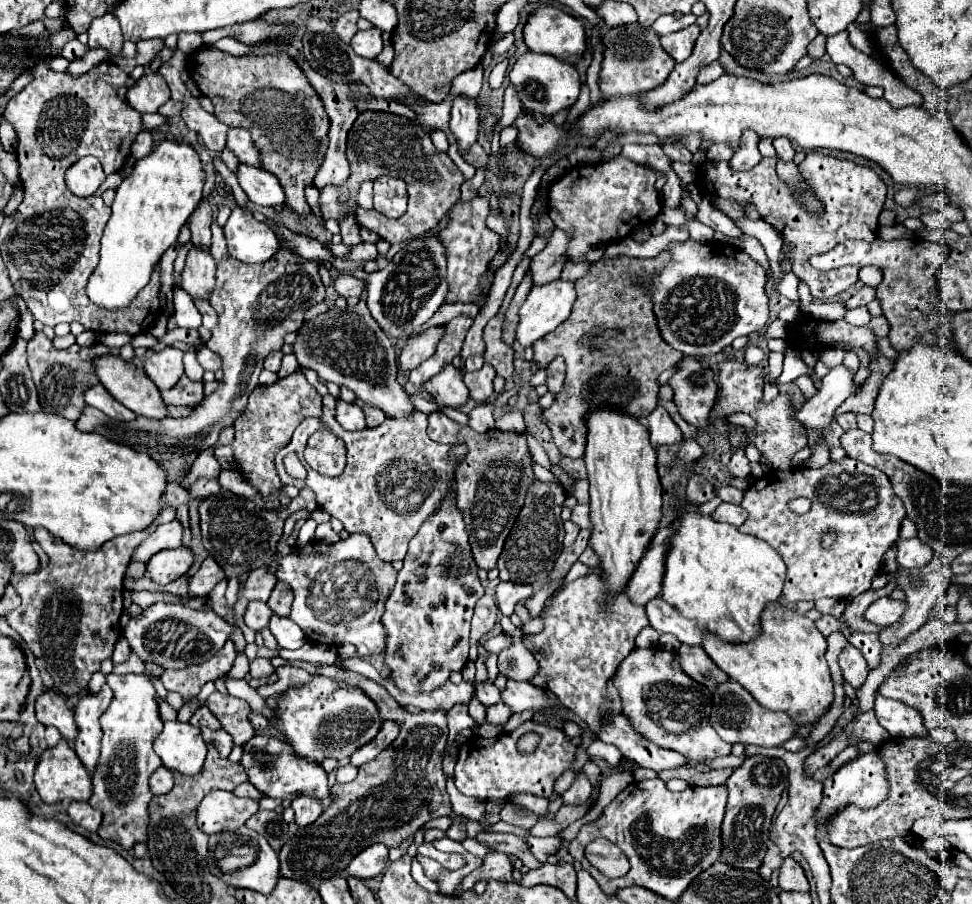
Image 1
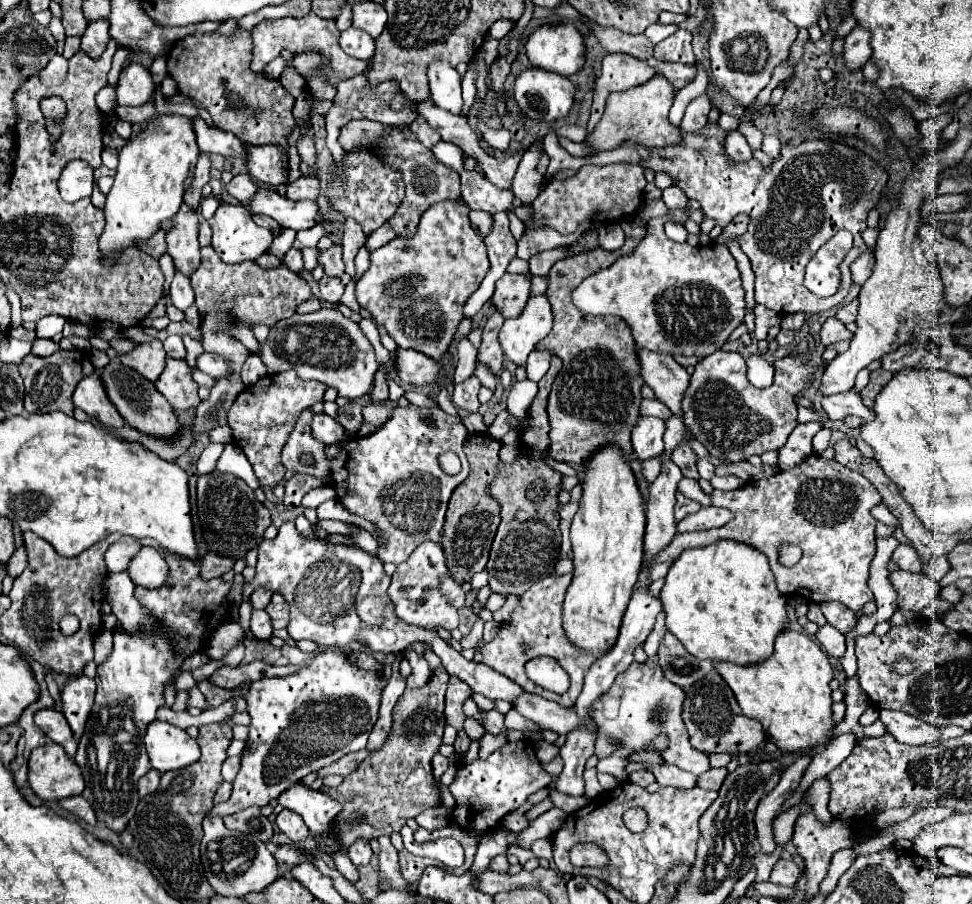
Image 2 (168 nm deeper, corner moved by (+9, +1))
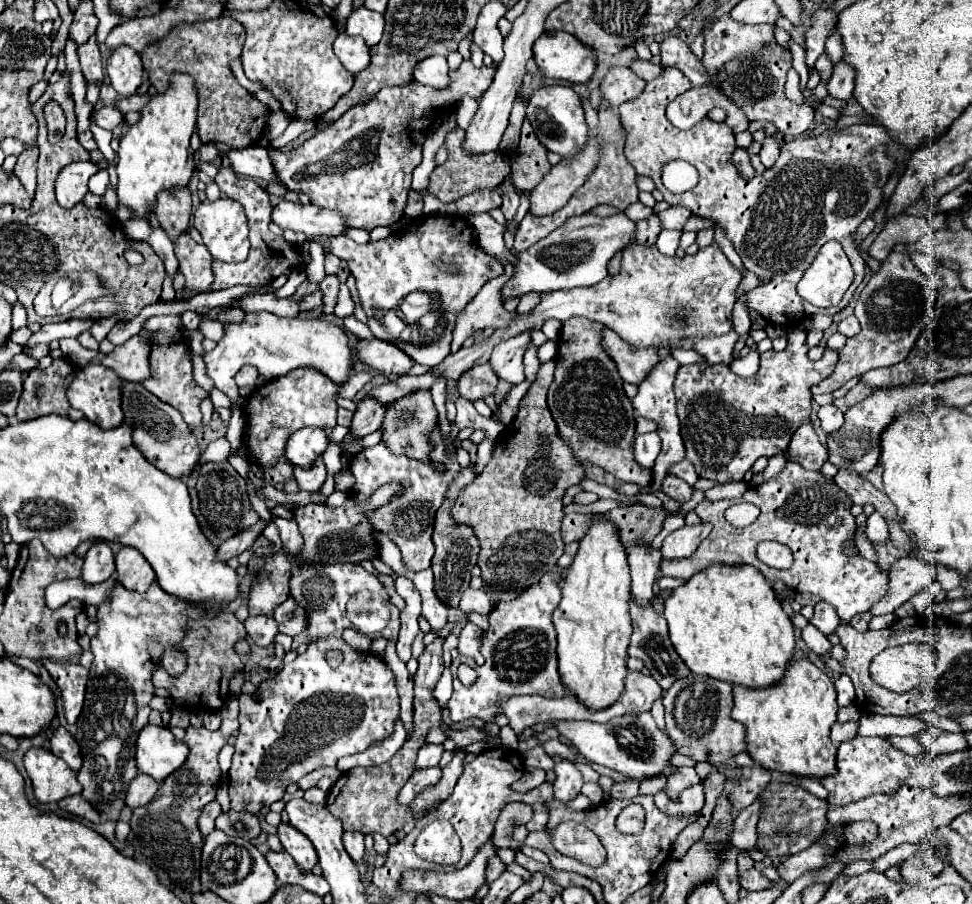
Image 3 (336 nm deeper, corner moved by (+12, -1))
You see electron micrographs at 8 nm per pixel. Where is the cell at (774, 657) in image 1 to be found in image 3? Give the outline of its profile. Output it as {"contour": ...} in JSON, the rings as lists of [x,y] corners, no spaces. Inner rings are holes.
{"contour":[[[793,658],[785,668],[783,678],[771,688],[741,688],[741,684],[733,684],[733,698],[735,706],[731,716],[737,722],[745,724],[749,742],[747,752],[759,766],[767,770],[781,770],[787,774],[801,774],[813,778],[835,774],[837,748],[829,740],[829,730],[831,724],[837,720],[837,692],[833,680],[823,670],[819,670],[809,658]]]}

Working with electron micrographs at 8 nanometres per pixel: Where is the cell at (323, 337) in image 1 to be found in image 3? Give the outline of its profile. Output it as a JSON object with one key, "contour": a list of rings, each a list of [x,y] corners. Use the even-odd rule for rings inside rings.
{"contour":[[[259,312],[247,314],[243,324],[227,324],[225,328],[227,336],[223,336],[217,342],[215,350],[207,352],[203,358],[207,364],[207,376],[213,380],[215,388],[219,388],[223,394],[231,398],[231,410],[239,407],[235,405],[240,398],[235,374],[245,364],[253,364],[265,380],[285,376],[295,368],[315,368],[339,386],[347,384],[353,372],[353,350],[349,346],[347,334],[339,326],[327,322],[325,318],[299,320]]]}

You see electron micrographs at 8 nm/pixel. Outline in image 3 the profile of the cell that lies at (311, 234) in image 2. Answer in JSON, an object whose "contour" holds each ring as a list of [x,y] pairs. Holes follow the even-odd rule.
{"contour":[[[423,216],[423,218],[415,218],[407,226],[395,230],[393,234],[389,234],[385,240],[367,242],[363,246],[355,244],[347,236],[315,236],[315,242],[327,244],[329,250],[335,256],[347,260],[349,270],[351,270],[351,274],[357,280],[357,292],[359,292],[361,306],[363,306],[365,314],[369,316],[367,324],[369,324],[371,332],[375,334],[375,338],[379,338],[379,340],[391,340],[391,344],[397,344],[397,340],[387,334],[385,326],[381,324],[381,318],[377,318],[377,316],[385,314],[391,308],[397,308],[399,302],[407,294],[411,294],[415,290],[423,290],[423,292],[431,292],[431,294],[435,294],[435,298],[439,298],[439,306],[443,306],[443,320],[445,320],[441,338],[437,342],[433,342],[433,344],[427,344],[427,346],[419,346],[419,348],[413,346],[413,350],[403,350],[417,364],[423,364],[423,366],[429,366],[429,368],[437,366],[449,354],[451,334],[453,334],[453,328],[455,328],[455,316],[459,316],[459,312],[463,312],[463,308],[467,308],[467,304],[477,296],[477,292],[483,288],[483,284],[487,280],[497,278],[499,274],[503,274],[503,266],[495,258],[485,254],[479,246],[475,246],[475,236],[471,232],[471,226],[461,216],[455,216],[455,218],[453,216]]]}

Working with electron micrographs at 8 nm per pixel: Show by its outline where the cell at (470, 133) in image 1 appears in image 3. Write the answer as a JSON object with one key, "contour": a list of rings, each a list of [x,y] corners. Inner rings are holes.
{"contour":[[[433,56],[427,60],[421,60],[415,70],[413,76],[417,82],[431,86],[435,90],[443,90],[449,84],[449,66],[447,66],[447,58],[443,56]]]}

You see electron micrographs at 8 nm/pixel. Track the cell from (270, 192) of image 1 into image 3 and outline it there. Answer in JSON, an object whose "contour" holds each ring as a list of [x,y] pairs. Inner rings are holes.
{"contour":[[[281,200],[273,208],[271,220],[283,230],[303,232],[307,236],[317,236],[317,234],[339,236],[347,228],[339,212],[325,210],[315,204],[295,204],[295,202],[285,202],[285,200]]]}

